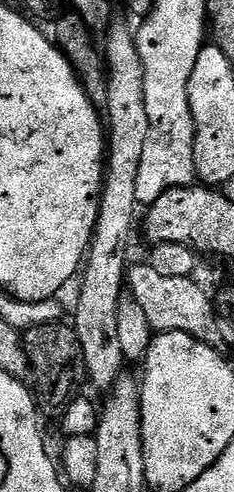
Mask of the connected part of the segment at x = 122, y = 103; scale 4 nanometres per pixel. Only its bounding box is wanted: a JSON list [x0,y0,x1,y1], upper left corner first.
[71,22,147,393]

